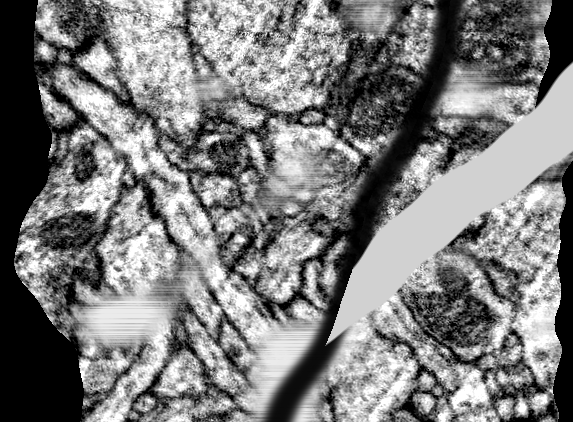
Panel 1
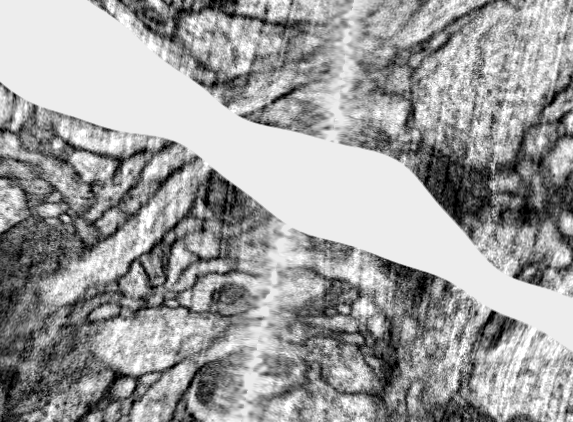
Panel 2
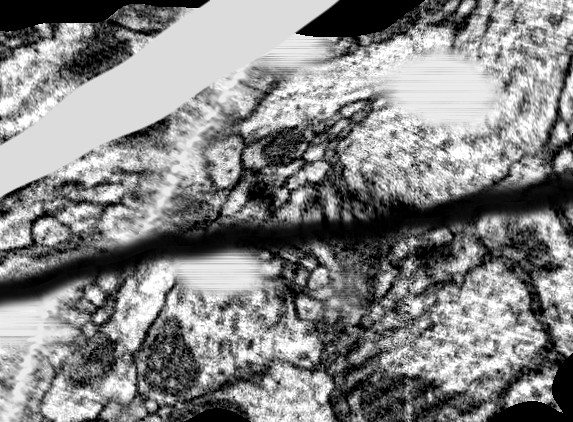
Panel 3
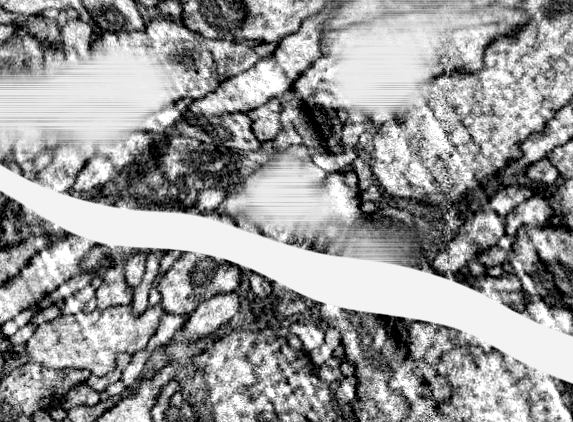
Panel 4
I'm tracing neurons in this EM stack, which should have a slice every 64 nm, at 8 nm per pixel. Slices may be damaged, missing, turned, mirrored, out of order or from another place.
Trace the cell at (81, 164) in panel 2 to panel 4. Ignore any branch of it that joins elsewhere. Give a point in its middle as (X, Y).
(76, 38)

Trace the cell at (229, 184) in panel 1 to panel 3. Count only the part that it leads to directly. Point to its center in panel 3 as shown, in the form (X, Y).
(225, 162)

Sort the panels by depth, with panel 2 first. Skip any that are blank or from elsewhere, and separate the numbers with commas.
2, 1, 4, 3

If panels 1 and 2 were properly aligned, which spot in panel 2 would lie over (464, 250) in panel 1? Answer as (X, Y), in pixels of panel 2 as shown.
(314, 375)

